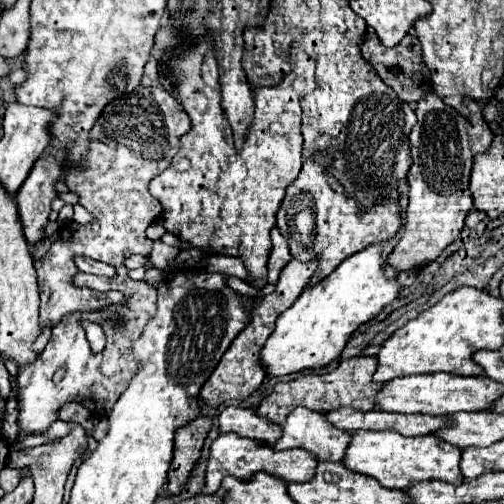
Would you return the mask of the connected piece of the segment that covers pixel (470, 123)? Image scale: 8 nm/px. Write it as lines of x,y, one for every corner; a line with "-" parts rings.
428,93
418,101
416,117
418,123
410,133
412,143
412,167
408,173
408,209
404,235
388,257
388,265
394,267
394,273
400,271
420,271
430,265
440,253
456,241
464,227
464,219
472,209
472,197
468,189
470,171
474,155
490,149
492,133
482,119
482,109
476,101
466,99
470,107
470,119
464,119
458,111
444,105
434,93

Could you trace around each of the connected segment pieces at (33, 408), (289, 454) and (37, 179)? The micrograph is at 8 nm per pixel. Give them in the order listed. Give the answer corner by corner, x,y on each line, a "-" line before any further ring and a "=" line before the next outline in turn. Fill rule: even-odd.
120,279
120,291
130,297
128,307
108,307
96,313
68,313
62,321
52,329
52,337
46,349
38,355
34,365
26,365
26,369
18,369
18,427
26,435
46,433
48,427
58,419
58,411
64,403
76,401
82,403
92,417
106,417
118,397
126,391
130,377
138,371
138,361
134,361
132,345
140,337
144,325
156,313
156,289
132,279
-
82,321
98,323
106,333
106,349
98,355
92,355
86,331
-
64,369
64,375
58,383
54,383
54,373
=
224,433
210,447
204,493
216,493
222,479
228,477
228,475
238,477
238,479
250,479
258,471
266,471
270,475
282,477
288,483
306,483
306,481
310,481
314,477
316,465
318,465
318,459
314,455
310,455
306,449
276,451
266,443
258,443
258,441
252,441
252,439
242,439
236,433
=
44,153
16,193
18,217
22,217
22,229
28,245
36,245
46,239
44,227
48,225
50,203
58,197
54,181
60,177
60,173
60,161

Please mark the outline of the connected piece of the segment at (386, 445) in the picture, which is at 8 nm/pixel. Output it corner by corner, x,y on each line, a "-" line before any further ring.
356,431
350,447
346,449
344,465
356,473
374,477
386,489
406,491
418,481
446,481
460,485
464,481
460,471
460,449
432,435
426,437
404,437
396,431

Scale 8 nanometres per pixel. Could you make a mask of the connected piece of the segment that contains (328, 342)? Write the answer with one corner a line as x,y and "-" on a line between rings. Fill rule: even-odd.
370,245
364,251
348,257
312,289
304,289
304,293
298,297
298,301
278,317
274,333
268,337
266,345
260,351
260,365
266,369
266,375
290,375
290,373
300,373
304,369
320,369
332,363
334,359
340,357
342,349
346,347
350,335
362,325
374,319
388,303
392,303
400,293
400,285
396,277
386,277
386,269
382,267
382,255
380,255
380,245

